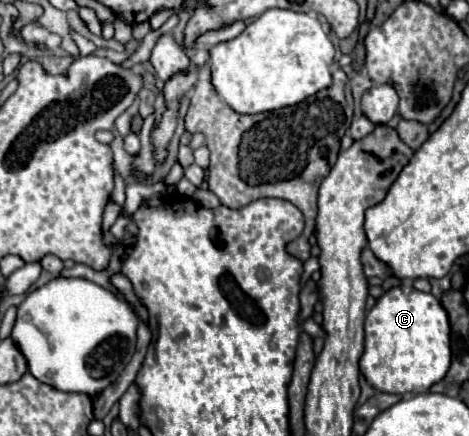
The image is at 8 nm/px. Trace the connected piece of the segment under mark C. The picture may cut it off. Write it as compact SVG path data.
M395 286L385 292L365 318L365 352L361 356L361 374L379 392L387 394L421 394L439 382L451 364L451 340L447 328L447 312L433 294L415 290L413 286Z

